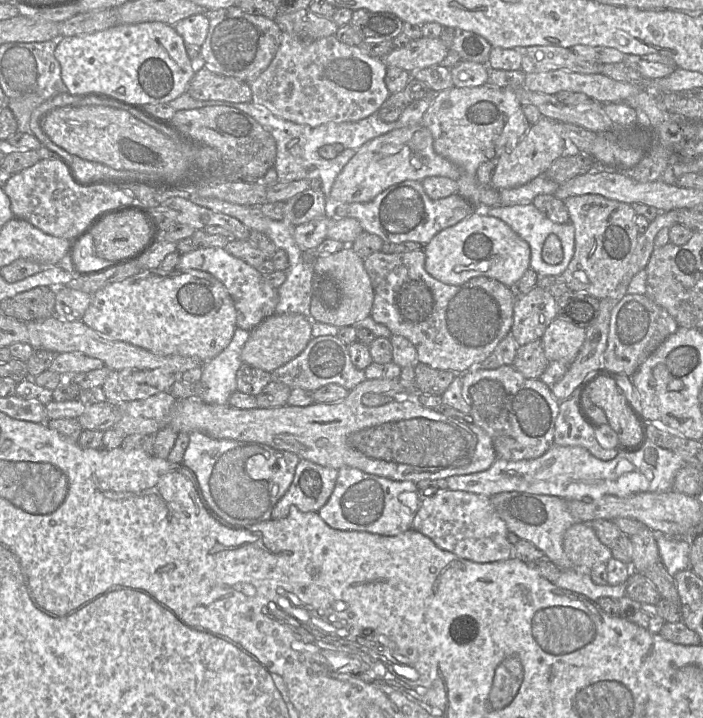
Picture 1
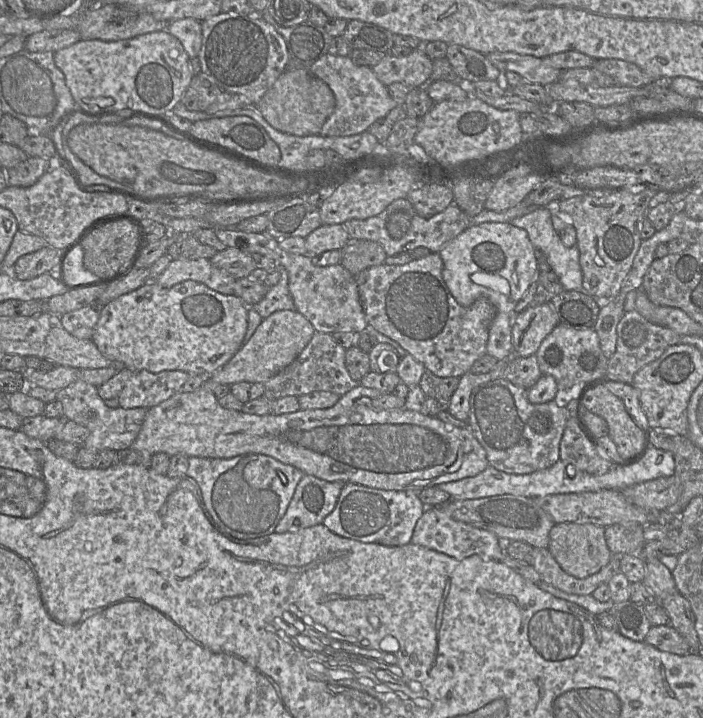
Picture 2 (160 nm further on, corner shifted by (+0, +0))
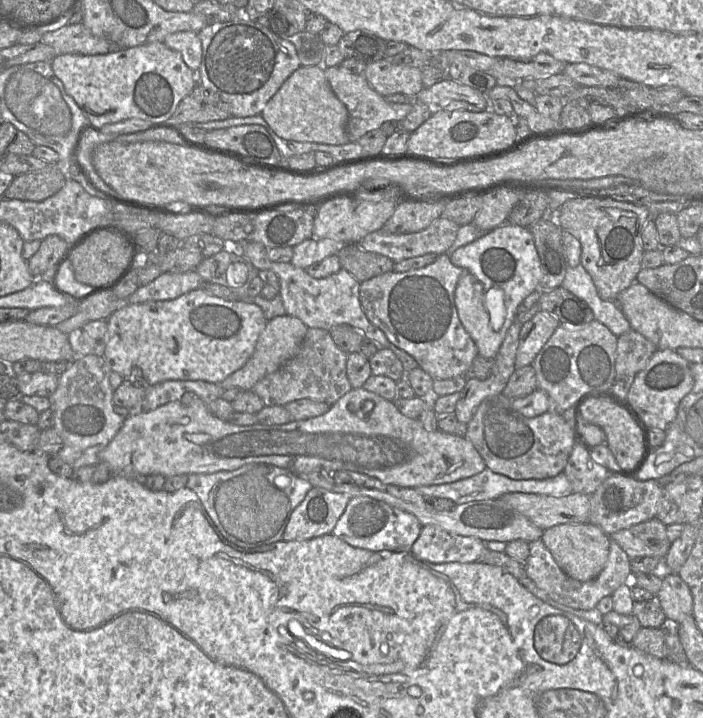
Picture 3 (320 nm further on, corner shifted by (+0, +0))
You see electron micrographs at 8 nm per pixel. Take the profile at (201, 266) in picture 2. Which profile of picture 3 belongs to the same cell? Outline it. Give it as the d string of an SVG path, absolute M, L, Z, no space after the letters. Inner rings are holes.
M196 270L185 273L161 273L152 282L140 286L127 300L131 304L173 300L205 283Z

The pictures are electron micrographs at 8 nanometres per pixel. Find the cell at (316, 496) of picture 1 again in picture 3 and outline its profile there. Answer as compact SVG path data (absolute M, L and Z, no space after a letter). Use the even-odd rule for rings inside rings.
M313 486L292 512L282 540L308 541L331 534L350 498L343 493Z

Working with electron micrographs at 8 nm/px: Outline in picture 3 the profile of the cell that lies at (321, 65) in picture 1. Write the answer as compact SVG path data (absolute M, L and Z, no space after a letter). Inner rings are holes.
M340 65L324 67L324 71L332 91L348 110L347 134L352 142L367 132L380 128L384 122L403 120L412 109L412 100L402 104L390 103L369 85L363 75L351 73Z

